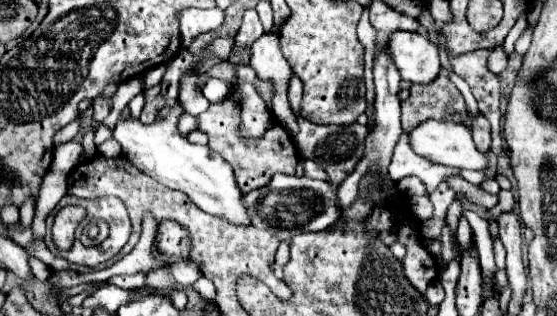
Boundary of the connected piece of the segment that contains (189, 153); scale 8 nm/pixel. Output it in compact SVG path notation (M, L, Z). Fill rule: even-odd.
M179 104L165 110L163 118L157 118L151 124L143 124L135 116L121 116L111 132L113 138L121 144L121 154L135 168L149 174L167 188L185 192L201 210L213 216L225 216L233 224L249 224L247 210L241 202L241 190L233 180L233 168L209 146L191 144L185 136L179 134L177 120L181 114L185 114L185 110Z

